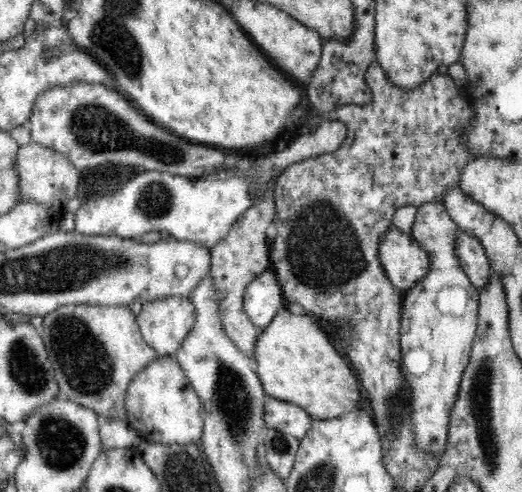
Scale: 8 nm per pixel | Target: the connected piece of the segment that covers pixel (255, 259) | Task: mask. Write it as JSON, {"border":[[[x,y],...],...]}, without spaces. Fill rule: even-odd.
{"border":[[[271,178],[257,205],[253,205],[245,214],[239,216],[231,225],[227,236],[219,240],[212,248],[210,277],[217,291],[219,318],[227,336],[247,357],[253,359],[255,343],[259,330],[244,311],[243,296],[248,284],[263,271],[271,268],[270,246],[267,244],[267,232],[272,228],[276,214],[274,189],[277,178]]]}

